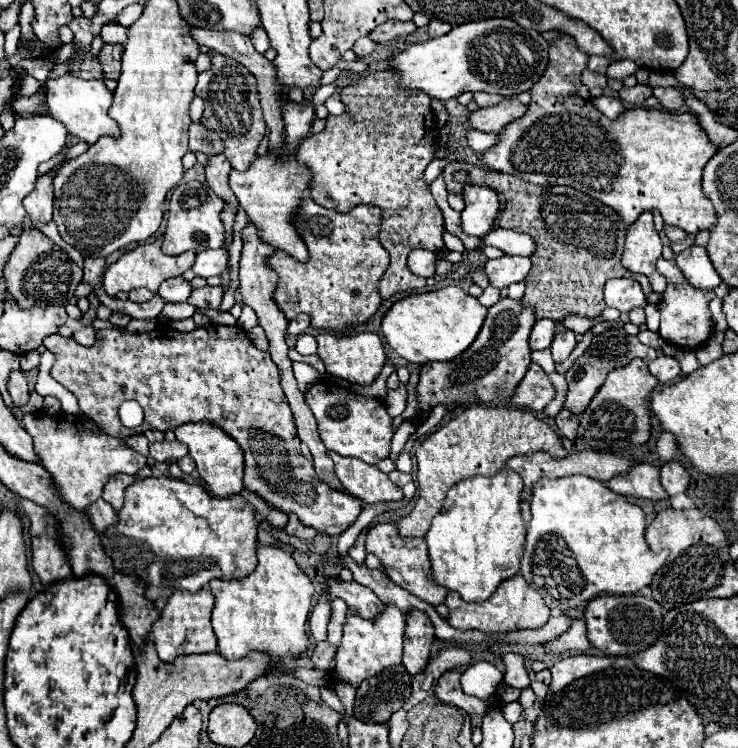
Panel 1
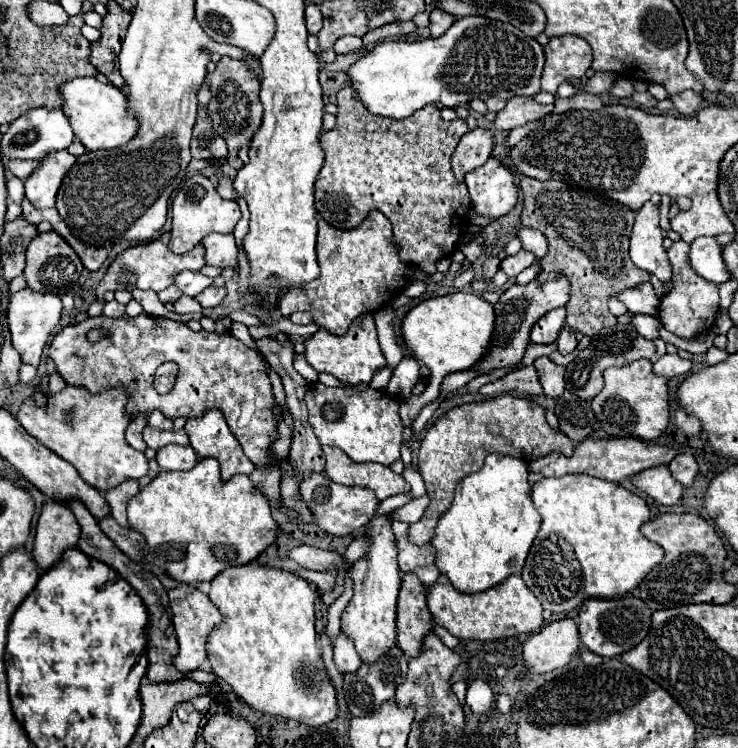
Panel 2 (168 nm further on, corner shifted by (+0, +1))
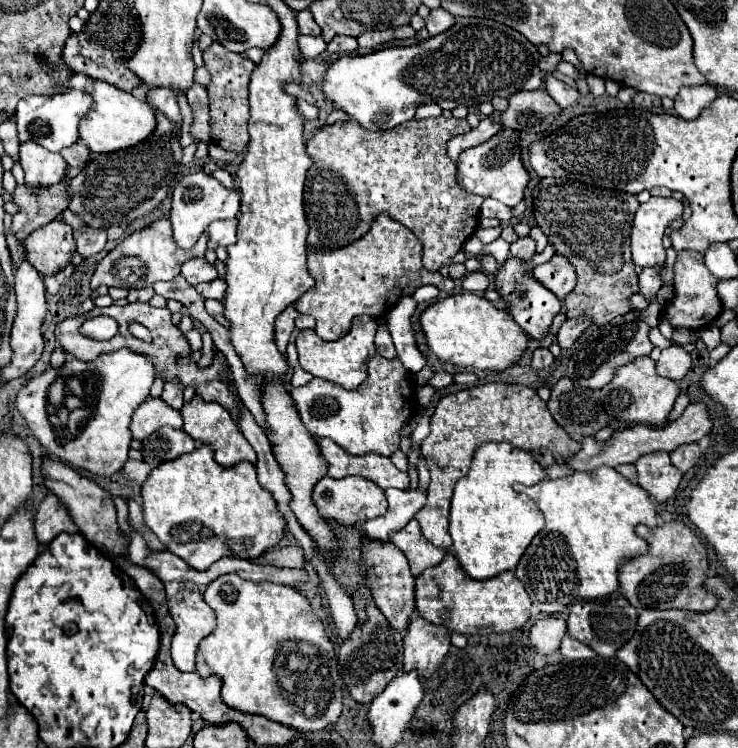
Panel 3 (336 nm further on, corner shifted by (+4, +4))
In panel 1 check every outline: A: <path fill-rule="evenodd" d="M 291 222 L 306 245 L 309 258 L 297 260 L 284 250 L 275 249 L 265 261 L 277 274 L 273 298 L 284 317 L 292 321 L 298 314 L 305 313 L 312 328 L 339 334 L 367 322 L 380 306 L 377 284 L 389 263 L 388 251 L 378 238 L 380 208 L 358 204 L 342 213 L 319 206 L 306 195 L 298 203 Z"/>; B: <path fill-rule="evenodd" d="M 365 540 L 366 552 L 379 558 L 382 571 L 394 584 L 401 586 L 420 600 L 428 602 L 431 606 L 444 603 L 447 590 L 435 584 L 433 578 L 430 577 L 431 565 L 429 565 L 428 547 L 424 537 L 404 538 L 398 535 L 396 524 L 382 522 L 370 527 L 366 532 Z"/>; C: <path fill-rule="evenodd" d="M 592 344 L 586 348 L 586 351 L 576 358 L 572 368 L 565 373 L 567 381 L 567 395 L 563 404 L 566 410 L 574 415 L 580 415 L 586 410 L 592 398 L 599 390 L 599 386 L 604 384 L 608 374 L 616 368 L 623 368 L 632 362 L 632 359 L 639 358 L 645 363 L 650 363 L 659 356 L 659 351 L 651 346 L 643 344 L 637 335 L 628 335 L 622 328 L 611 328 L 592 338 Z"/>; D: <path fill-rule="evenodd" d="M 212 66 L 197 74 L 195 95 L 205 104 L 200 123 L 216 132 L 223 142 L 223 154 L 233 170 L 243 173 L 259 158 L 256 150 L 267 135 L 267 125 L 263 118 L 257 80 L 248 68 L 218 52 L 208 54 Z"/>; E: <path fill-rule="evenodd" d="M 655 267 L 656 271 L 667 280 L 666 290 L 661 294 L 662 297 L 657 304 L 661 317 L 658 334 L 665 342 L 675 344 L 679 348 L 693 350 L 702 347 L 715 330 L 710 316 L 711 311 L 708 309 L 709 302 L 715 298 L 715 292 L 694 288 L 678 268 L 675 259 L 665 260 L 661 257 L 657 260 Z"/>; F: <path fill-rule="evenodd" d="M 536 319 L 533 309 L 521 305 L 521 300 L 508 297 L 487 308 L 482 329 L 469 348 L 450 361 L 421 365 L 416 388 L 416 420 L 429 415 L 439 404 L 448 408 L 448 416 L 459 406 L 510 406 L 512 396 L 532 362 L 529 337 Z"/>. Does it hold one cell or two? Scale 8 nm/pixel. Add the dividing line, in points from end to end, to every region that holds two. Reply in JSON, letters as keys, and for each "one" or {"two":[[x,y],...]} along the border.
{"A":"one","B":"one","C":"one","D":"one","E":"one","F":"one"}

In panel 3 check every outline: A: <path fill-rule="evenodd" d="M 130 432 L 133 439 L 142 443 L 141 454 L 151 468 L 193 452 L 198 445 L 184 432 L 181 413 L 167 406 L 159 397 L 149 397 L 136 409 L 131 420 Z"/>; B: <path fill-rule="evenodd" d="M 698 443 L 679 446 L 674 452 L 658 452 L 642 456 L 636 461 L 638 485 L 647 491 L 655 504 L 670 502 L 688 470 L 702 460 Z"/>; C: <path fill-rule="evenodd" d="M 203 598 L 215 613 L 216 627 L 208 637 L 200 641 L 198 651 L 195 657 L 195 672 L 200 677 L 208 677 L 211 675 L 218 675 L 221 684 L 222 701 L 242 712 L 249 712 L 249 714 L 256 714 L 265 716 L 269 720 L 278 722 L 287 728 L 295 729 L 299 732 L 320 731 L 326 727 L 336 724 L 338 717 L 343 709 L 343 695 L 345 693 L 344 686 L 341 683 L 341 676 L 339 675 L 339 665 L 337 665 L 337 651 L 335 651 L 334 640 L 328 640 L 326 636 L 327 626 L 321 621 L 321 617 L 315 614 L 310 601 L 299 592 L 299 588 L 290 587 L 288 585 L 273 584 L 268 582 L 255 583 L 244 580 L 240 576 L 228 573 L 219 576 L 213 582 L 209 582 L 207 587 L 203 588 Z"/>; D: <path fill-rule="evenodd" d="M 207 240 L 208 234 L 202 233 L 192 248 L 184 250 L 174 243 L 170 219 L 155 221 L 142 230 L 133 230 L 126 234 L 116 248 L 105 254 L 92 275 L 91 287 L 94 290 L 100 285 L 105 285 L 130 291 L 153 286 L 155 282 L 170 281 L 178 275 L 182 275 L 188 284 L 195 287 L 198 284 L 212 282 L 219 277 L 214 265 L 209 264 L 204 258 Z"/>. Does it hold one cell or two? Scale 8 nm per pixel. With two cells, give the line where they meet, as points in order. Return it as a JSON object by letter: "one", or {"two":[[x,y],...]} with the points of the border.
{"A":{"two":[[182,429],[163,425],[141,442]]},"B":{"two":[[669,453],[670,462],[684,475]]},"C":"one","D":{"two":[[203,257],[191,257],[188,259],[180,267],[181,274]]}}

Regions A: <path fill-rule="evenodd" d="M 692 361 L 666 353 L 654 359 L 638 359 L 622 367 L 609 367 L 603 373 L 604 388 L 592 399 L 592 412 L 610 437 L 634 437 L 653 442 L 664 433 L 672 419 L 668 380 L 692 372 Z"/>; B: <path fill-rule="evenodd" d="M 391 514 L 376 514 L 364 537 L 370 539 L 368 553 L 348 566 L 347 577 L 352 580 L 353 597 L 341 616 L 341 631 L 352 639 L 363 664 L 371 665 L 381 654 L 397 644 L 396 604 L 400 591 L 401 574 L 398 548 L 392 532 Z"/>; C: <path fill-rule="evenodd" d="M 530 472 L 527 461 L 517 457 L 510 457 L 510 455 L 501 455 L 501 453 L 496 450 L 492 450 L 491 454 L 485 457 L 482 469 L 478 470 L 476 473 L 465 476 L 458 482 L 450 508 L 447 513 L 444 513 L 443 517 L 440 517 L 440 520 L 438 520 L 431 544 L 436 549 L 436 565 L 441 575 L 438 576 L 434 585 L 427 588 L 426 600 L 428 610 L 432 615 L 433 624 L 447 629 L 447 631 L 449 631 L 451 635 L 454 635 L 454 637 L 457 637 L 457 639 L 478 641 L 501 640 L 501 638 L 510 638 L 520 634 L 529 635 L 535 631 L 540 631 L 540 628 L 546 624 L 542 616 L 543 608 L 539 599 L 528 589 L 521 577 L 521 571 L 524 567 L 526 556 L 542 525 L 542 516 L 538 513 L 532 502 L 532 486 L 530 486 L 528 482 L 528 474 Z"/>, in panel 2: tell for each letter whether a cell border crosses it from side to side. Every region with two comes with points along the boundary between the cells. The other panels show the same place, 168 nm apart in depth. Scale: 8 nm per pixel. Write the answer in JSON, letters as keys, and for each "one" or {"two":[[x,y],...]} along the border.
{"A":{"two":[[652,359],[653,372],[667,380]]},"B":"one","C":{"two":[[441,574],[462,592],[485,590],[498,584],[510,574],[520,576]]}}

